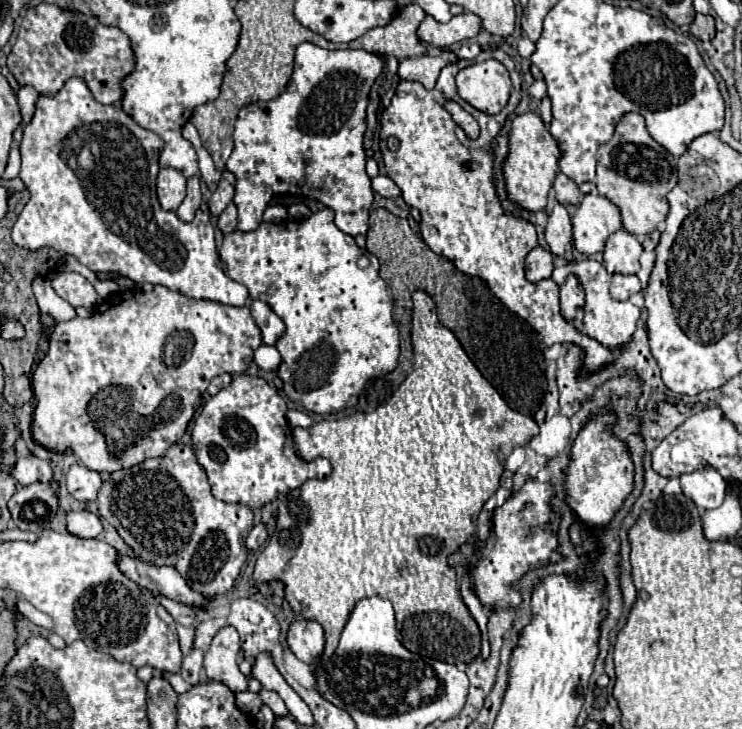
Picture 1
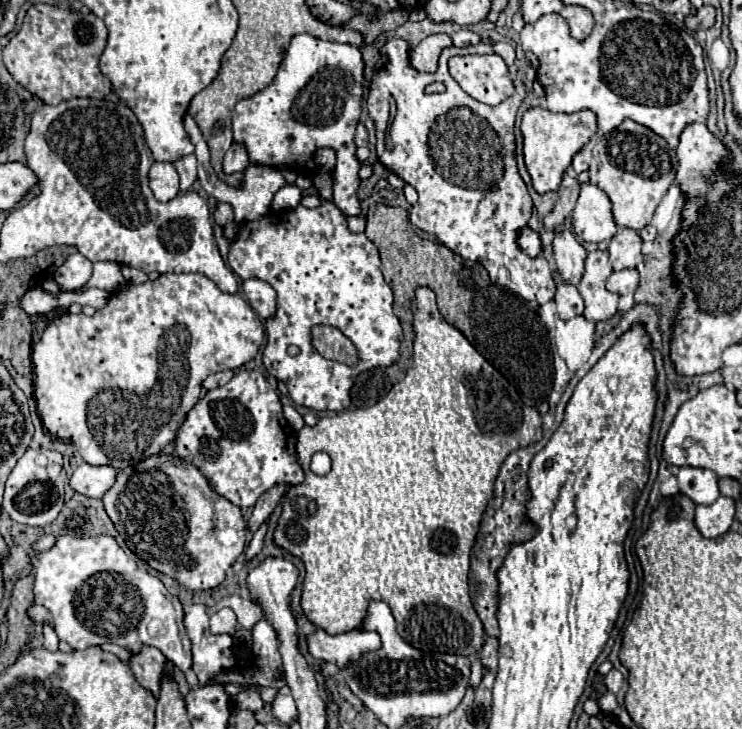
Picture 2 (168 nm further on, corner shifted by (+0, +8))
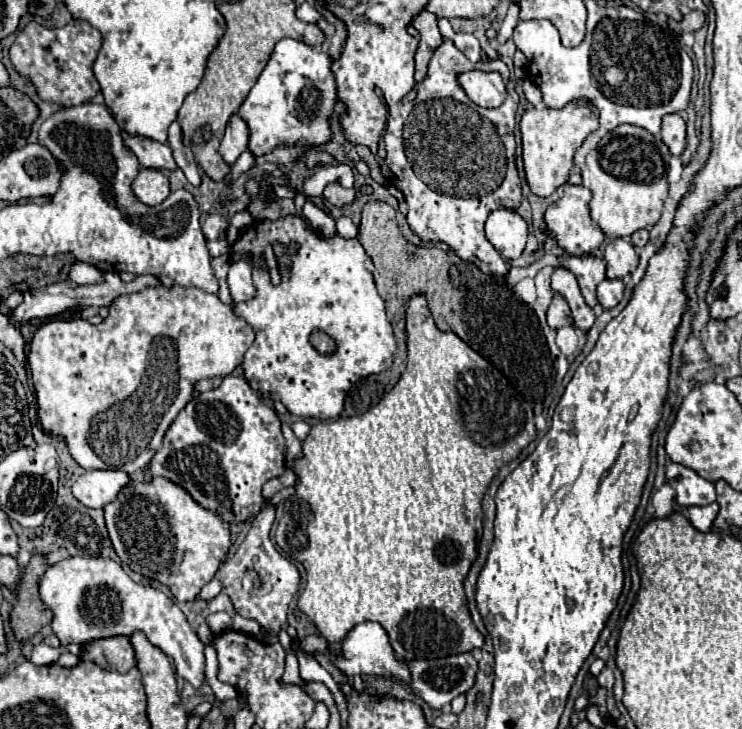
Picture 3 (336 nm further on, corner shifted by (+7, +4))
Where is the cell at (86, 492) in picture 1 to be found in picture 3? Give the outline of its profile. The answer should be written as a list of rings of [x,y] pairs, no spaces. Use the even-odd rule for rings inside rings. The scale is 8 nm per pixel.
[[[86,470],[72,484],[72,494],[88,508],[104,508],[128,482],[130,476],[122,470]]]

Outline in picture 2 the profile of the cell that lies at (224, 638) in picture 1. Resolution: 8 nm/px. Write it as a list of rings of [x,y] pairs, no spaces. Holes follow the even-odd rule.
[[[221,608],[221,610],[217,610],[217,612],[211,616],[211,632],[213,632],[213,634],[221,634],[221,632],[233,634],[233,632],[237,632],[235,612],[233,612],[231,608]]]

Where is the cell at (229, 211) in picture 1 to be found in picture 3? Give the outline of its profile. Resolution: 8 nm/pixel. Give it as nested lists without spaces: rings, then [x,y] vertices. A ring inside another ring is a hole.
[[[212,212],[206,216],[204,224],[202,224],[202,232],[208,240],[216,240],[216,238],[222,238],[228,230],[228,218],[222,216],[220,212]]]

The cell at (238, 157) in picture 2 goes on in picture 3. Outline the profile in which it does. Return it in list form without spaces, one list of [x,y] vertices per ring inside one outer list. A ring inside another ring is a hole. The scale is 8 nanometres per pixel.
[[[234,114],[228,120],[226,134],[220,142],[220,156],[228,166],[232,166],[246,148],[248,148],[248,126],[244,126],[244,122],[240,122],[240,118],[236,118]]]

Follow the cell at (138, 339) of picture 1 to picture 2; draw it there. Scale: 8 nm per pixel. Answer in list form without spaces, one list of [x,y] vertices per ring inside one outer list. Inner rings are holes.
[[[163,274],[157,280],[147,280],[143,284],[127,284],[125,290],[119,290],[115,294],[111,294],[107,306],[103,310],[97,310],[93,316],[85,316],[85,314],[63,314],[61,318],[53,320],[41,340],[33,346],[33,372],[35,372],[35,380],[33,380],[33,388],[35,388],[35,400],[37,400],[37,412],[45,424],[45,428],[49,430],[51,436],[73,442],[75,448],[79,450],[81,458],[87,464],[93,466],[113,466],[117,470],[123,470],[127,466],[137,466],[139,462],[147,460],[149,456],[159,454],[177,434],[179,426],[183,424],[187,412],[197,404],[199,400],[199,390],[201,390],[201,382],[213,374],[213,372],[221,372],[221,370],[235,370],[239,366],[243,366],[245,362],[253,360],[255,354],[261,348],[263,342],[263,334],[265,328],[259,320],[259,316],[251,310],[251,306],[237,294],[225,294],[221,292],[209,278],[205,278],[203,274]],[[159,368],[165,368],[165,396],[157,398],[153,396],[151,388],[157,382],[159,376]]]

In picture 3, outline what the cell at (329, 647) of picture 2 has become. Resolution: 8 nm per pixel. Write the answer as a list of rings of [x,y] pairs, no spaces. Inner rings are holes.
[[[362,622],[354,626],[348,632],[348,636],[340,642],[340,650],[332,652],[332,664],[348,678],[360,676],[360,674],[378,674],[378,676],[394,676],[400,682],[410,682],[408,666],[394,656],[386,630],[376,622]]]

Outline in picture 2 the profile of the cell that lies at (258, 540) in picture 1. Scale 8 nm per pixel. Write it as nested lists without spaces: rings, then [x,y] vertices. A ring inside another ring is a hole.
[[[275,484],[273,488],[269,488],[267,492],[261,494],[261,498],[257,500],[253,514],[249,518],[249,530],[251,532],[255,532],[267,520],[267,516],[275,510],[275,506],[279,504],[279,500],[287,492],[287,488],[289,488],[289,484]]]

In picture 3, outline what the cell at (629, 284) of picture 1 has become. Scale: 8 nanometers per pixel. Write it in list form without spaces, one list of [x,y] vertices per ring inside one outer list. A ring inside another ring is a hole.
[[[606,278],[598,284],[598,302],[602,308],[616,306],[624,296],[624,282],[620,278]]]

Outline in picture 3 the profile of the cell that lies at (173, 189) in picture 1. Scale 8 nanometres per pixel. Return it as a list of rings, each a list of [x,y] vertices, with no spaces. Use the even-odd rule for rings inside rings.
[[[142,168],[138,172],[136,180],[132,182],[132,190],[136,198],[148,206],[162,204],[170,194],[166,174],[160,170],[148,170],[148,168]]]

